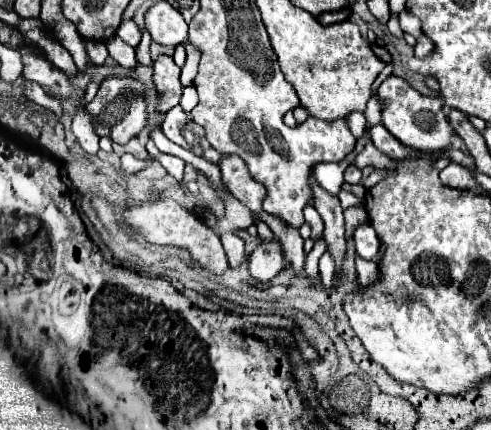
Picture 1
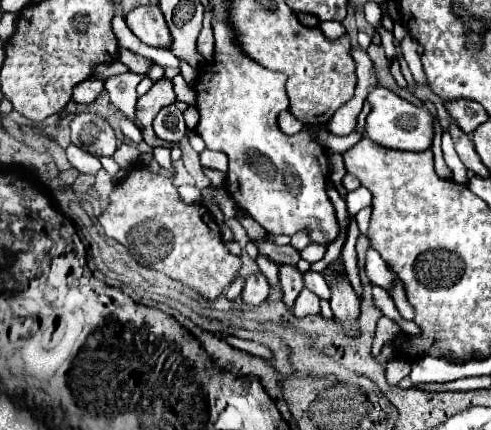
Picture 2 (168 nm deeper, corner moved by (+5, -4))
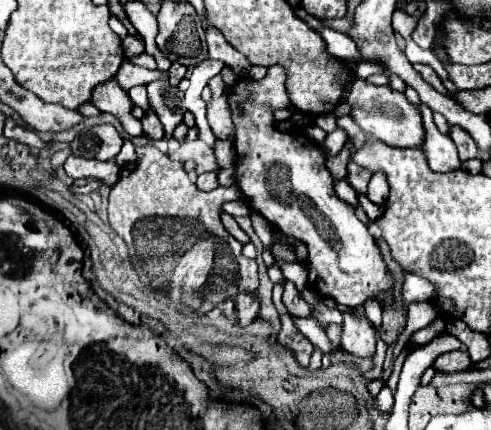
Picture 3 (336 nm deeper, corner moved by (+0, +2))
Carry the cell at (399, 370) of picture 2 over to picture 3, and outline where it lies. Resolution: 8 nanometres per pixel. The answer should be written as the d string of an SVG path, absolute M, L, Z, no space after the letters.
M384 387L376 397L376 411L378 413L390 413L392 403L394 403L394 395L392 395L392 391L388 387Z

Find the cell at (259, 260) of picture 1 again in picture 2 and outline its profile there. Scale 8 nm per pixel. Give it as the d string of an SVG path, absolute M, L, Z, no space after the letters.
M257 273L257 275L249 275L245 279L245 287L243 287L243 301L249 303L249 305L259 305L261 301L265 301L269 297L269 281L263 273Z

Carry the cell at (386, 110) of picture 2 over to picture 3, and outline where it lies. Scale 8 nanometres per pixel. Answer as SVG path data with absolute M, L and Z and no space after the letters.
M354 75L350 81L350 89L346 89L346 97L342 97L342 101L346 101L352 107L350 117L370 137L390 147L420 147L422 145L424 127L422 127L420 111L408 103L404 93L398 93L392 87L376 87L372 83L366 83L366 79L360 79L358 75Z

